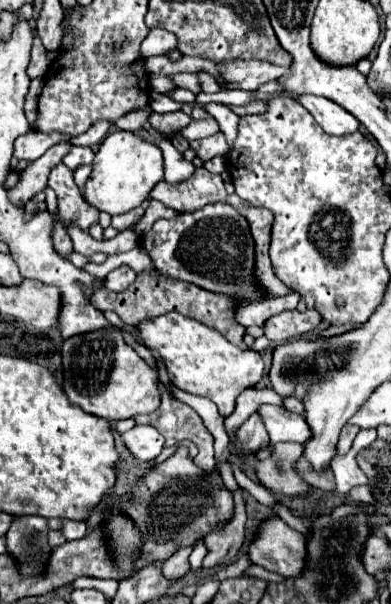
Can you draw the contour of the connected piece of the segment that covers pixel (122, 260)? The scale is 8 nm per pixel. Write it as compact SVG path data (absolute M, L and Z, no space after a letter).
M136 245L134 249L130 249L128 253L118 253L118 255L110 255L104 263L96 265L96 263L86 263L82 269L88 273L110 273L112 269L120 267L120 265L128 265L132 267L136 273L152 273L156 271L156 267L152 267L152 259L150 255L144 251L144 247Z

